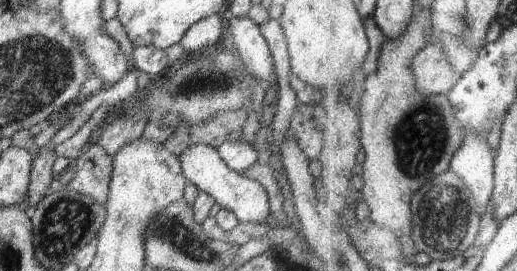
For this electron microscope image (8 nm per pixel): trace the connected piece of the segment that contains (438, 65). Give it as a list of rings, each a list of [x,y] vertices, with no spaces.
[[[427,44],[414,59],[413,68],[423,95],[448,96],[460,80],[443,48],[436,45]]]

